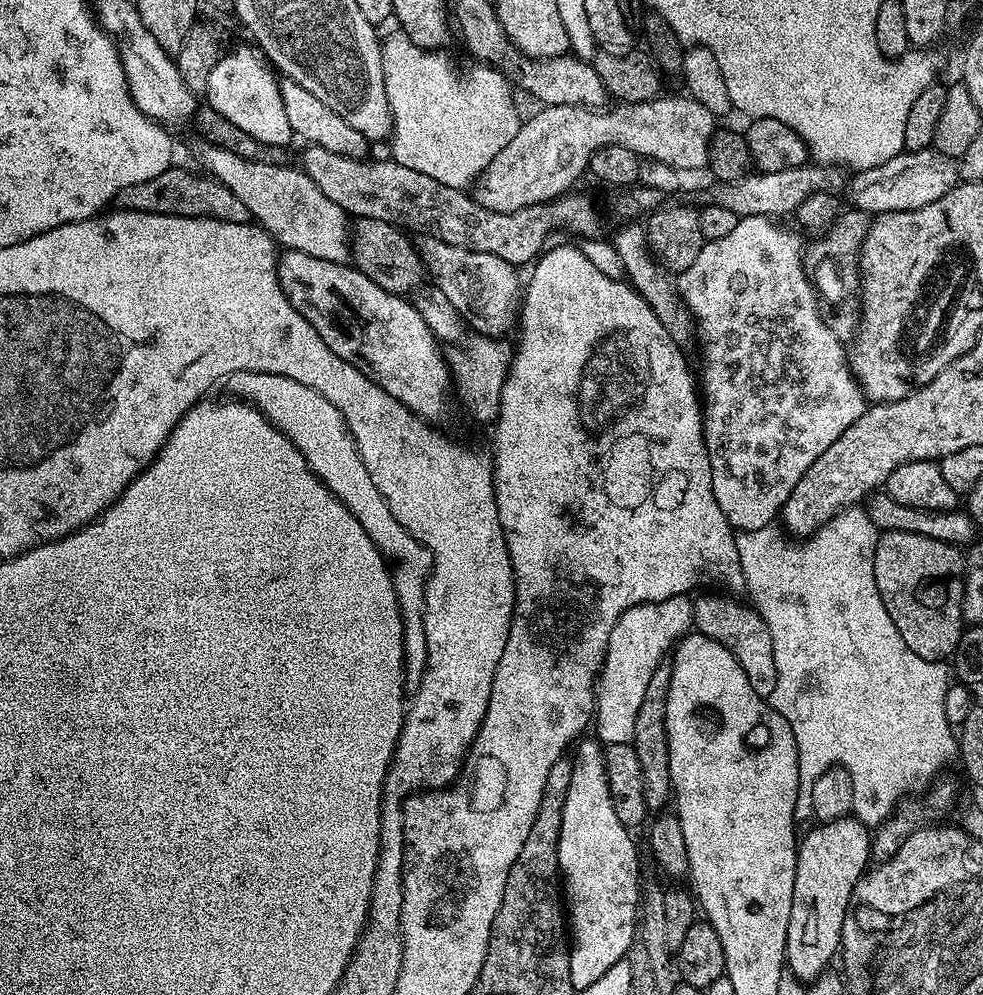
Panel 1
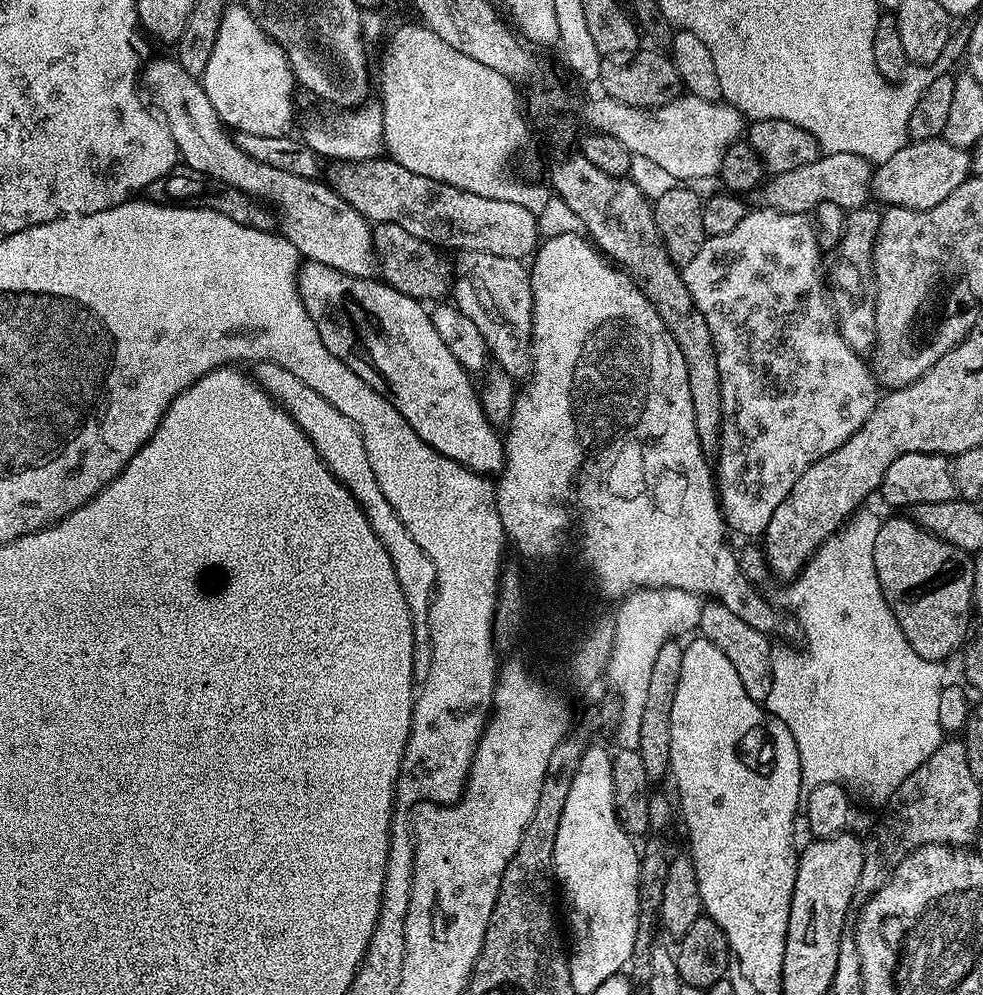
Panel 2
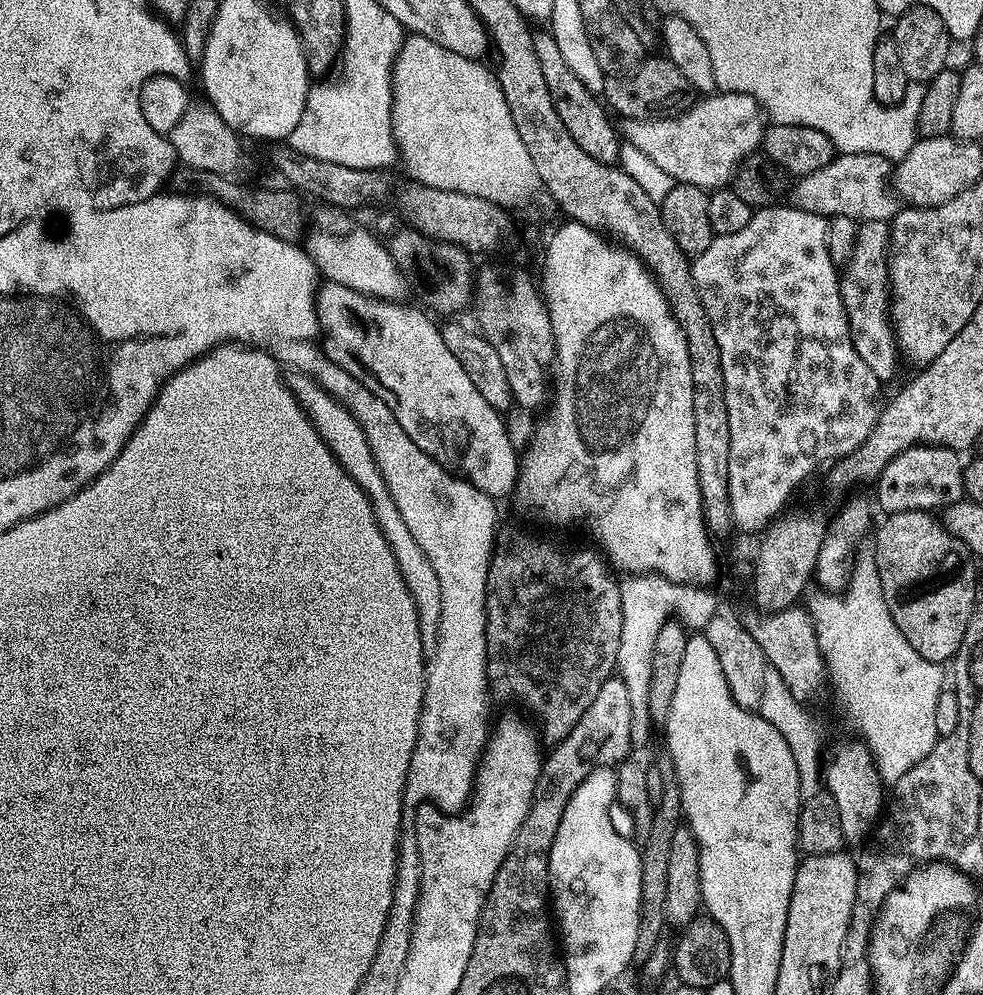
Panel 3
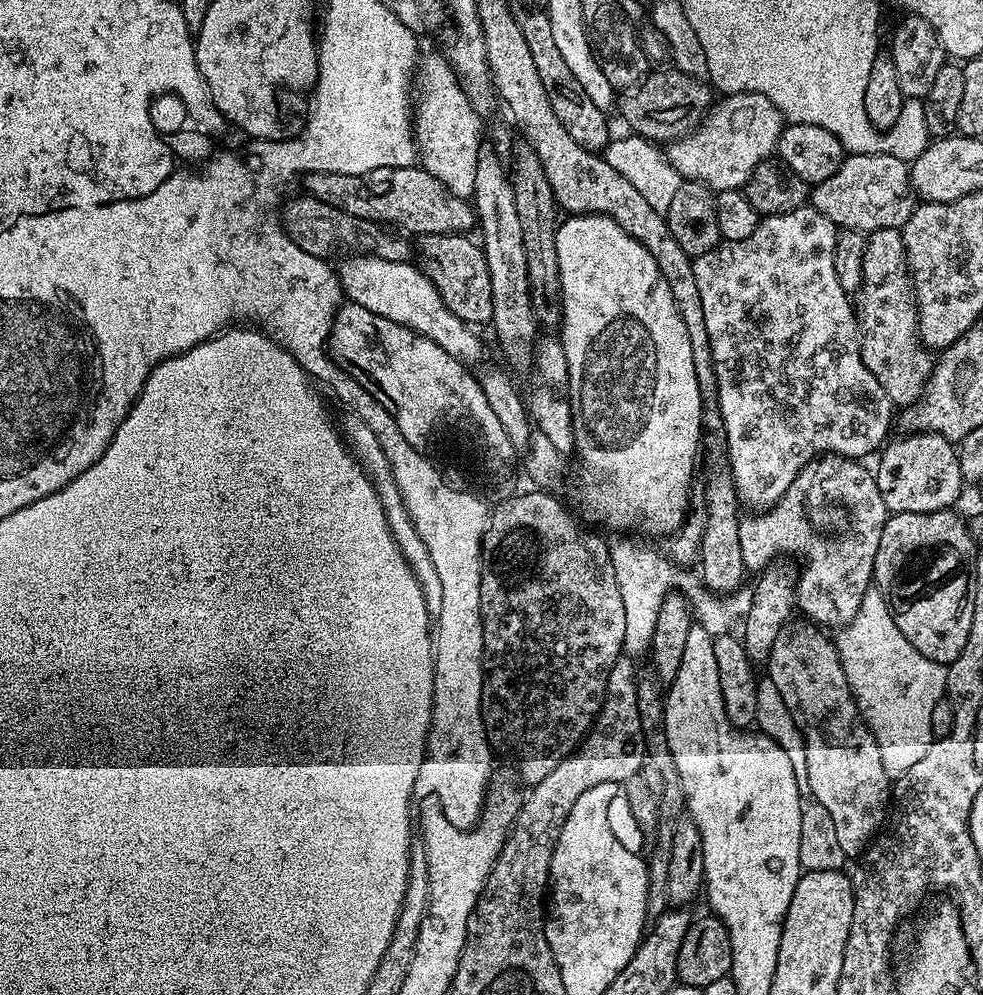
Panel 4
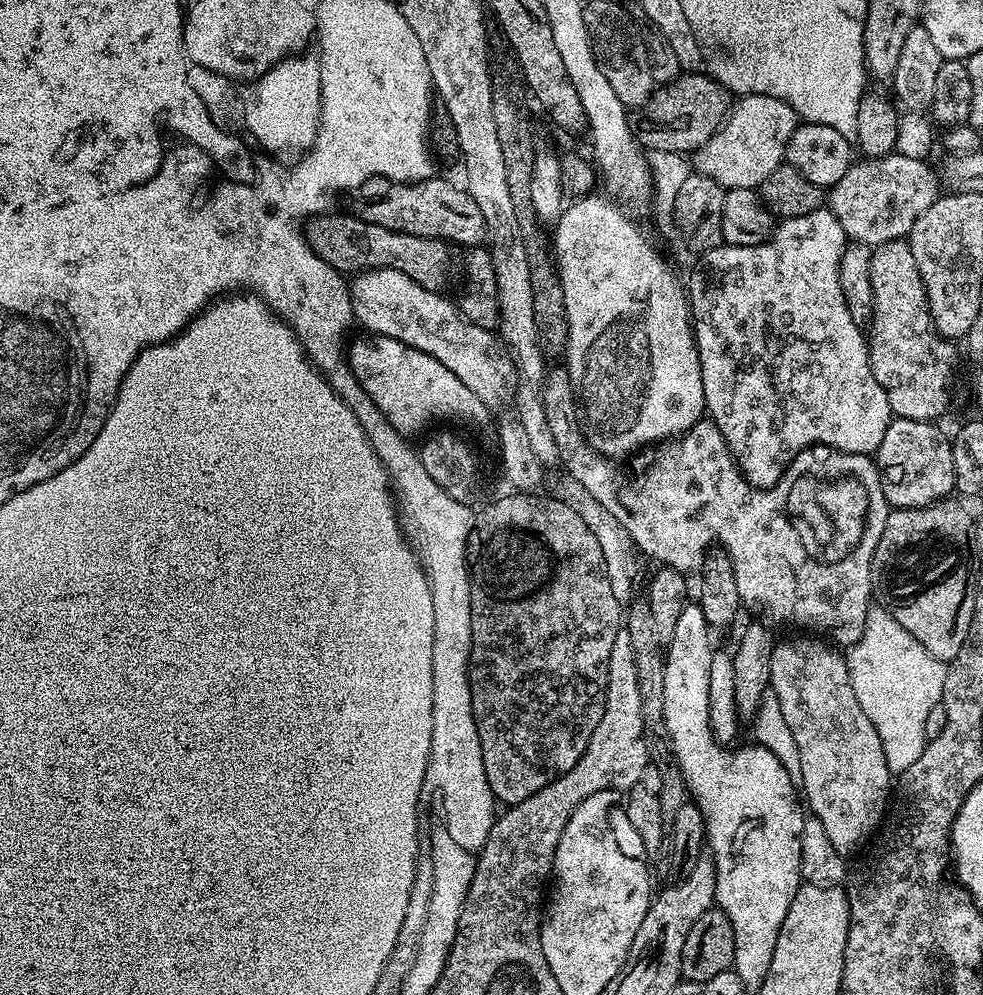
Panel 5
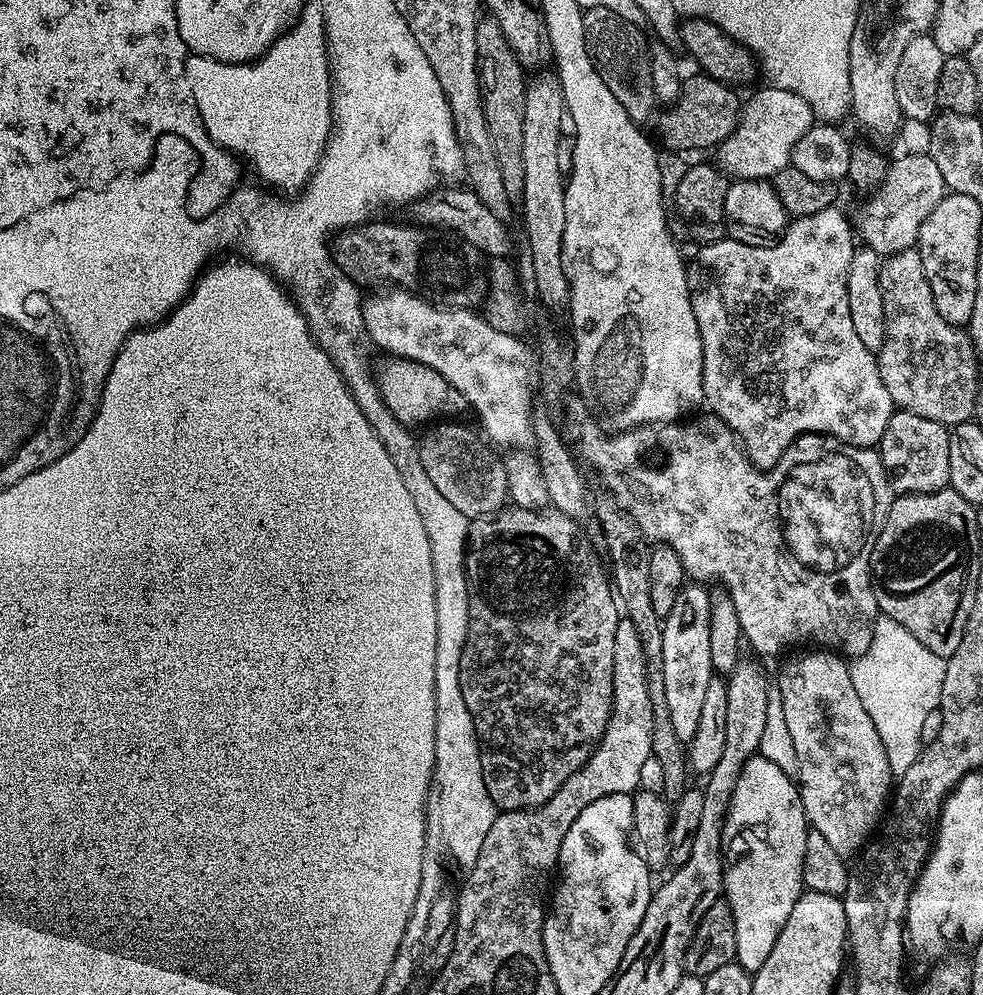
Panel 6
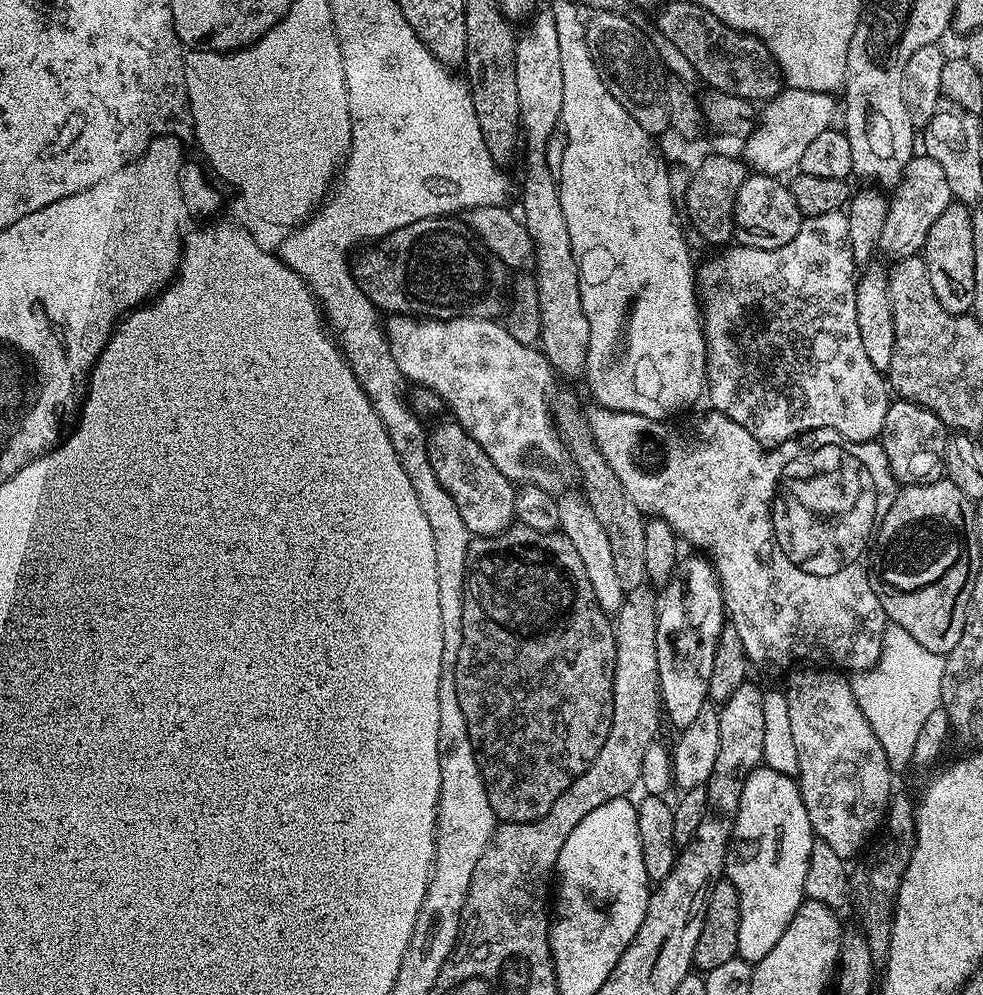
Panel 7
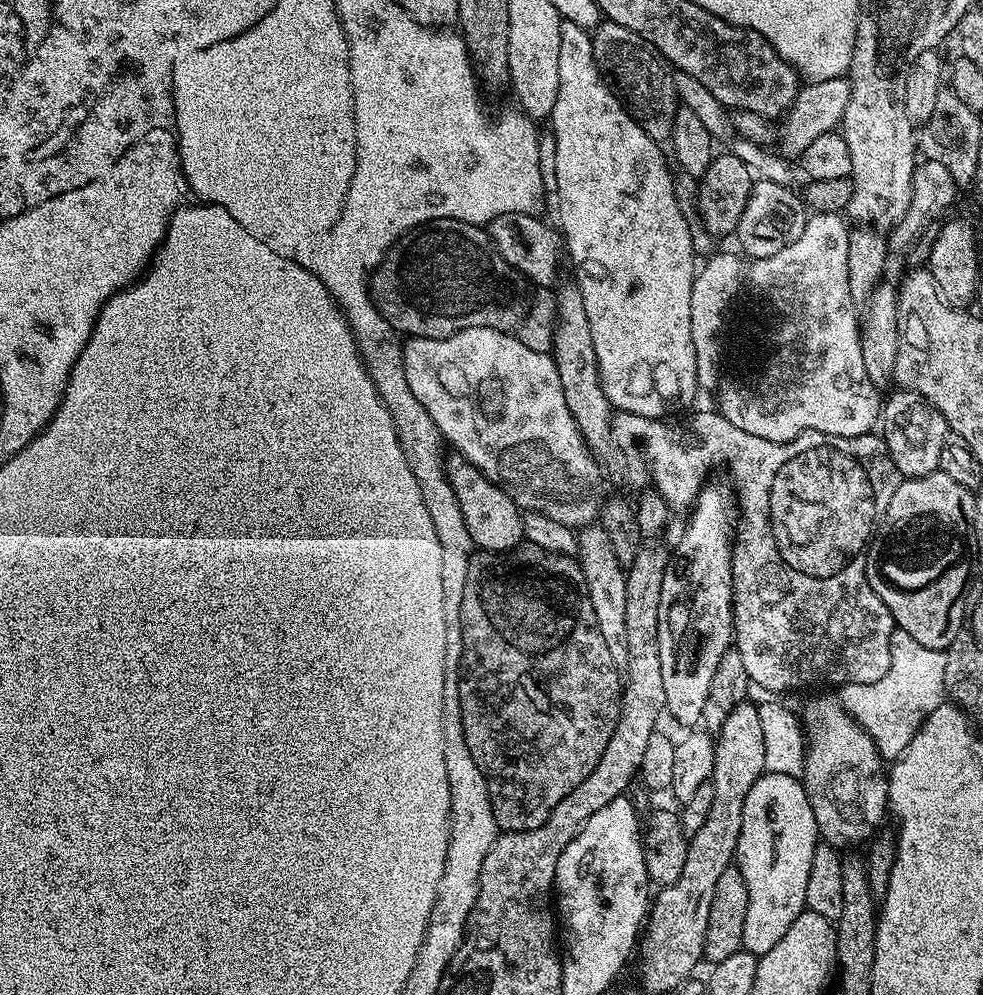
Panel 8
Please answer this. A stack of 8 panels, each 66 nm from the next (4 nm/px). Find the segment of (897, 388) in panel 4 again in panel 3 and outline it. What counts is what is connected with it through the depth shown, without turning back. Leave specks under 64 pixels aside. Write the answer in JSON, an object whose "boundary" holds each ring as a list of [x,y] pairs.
{"boundary":[[[865,220],[857,227],[854,254],[848,259],[840,276],[840,293],[844,309],[848,315],[848,325],[852,331],[852,341],[858,350],[858,358],[874,370],[874,374],[882,382],[888,382],[896,376],[902,365],[900,350],[896,346],[896,329],[892,326],[890,311],[890,285],[888,283],[888,257],[890,255],[890,224],[887,220]]]}

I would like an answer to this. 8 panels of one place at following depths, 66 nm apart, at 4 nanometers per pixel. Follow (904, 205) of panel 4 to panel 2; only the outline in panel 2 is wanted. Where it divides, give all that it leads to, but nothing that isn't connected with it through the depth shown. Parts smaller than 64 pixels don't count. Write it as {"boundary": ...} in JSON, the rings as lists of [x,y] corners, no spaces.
{"boundary":[[[829,152],[810,162],[810,166],[798,166],[798,170],[778,172],[765,179],[758,192],[759,203],[786,214],[815,213],[816,207],[822,202],[834,202],[845,210],[863,208],[870,200],[873,171],[873,165],[858,154]]]}

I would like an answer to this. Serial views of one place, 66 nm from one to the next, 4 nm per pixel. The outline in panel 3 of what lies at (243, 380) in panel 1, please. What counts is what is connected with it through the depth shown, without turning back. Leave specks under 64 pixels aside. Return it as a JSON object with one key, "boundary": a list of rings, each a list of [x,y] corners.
{"boundary":[[[288,368],[283,373],[282,382],[289,392],[296,396],[296,403],[310,418],[316,427],[316,433],[326,442],[326,446],[338,458],[342,470],[358,482],[358,486],[366,495],[370,506],[374,510],[376,524],[382,530],[394,558],[398,562],[398,570],[414,598],[414,606],[418,610],[418,630],[422,634],[422,650],[425,657],[431,658],[434,650],[438,650],[438,622],[442,614],[442,586],[440,576],[434,574],[434,566],[430,558],[426,558],[424,545],[417,542],[414,534],[410,534],[408,520],[402,518],[394,498],[390,498],[390,490],[386,490],[386,478],[382,478],[382,470],[378,470],[378,462],[374,462],[374,453],[370,450],[368,434],[362,430],[360,423],[338,402],[321,384],[310,374],[299,372],[296,368]]]}

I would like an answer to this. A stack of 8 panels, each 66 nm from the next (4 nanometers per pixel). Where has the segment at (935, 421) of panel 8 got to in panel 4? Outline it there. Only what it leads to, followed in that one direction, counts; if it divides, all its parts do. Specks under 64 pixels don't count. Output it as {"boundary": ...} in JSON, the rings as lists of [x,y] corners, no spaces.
{"boundary":[[[910,432],[897,437],[883,445],[876,472],[874,468],[878,494],[889,513],[926,514],[951,509],[960,491],[966,488],[958,466],[957,445],[933,432]]]}

